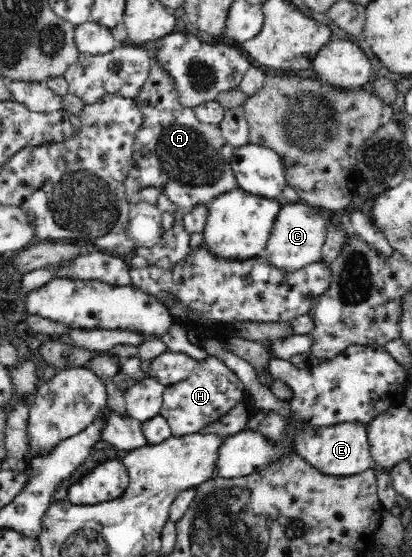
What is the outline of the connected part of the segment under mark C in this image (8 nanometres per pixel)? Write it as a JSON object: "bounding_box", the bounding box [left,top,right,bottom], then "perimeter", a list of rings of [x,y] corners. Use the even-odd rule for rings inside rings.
{"bounding_box":[265,202,328,271],"perimeter":[[[302,202],[289,203],[281,206],[275,219],[266,250],[265,257],[273,267],[283,271],[297,271],[308,265],[322,261],[323,245],[327,240],[328,220],[325,220],[318,209]]]}

